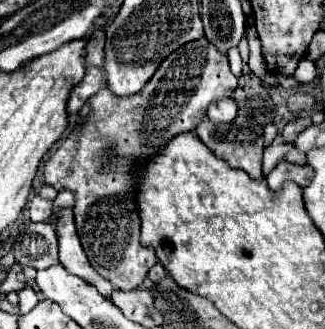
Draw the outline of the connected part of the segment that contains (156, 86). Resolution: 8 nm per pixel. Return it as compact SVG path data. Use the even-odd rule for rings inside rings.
M200 37L196 41L190 41L176 49L172 55L166 57L166 61L158 67L154 77L140 89L140 93L134 93L130 97L116 97L110 89L98 91L88 101L92 103L92 113L86 119L86 125L80 129L76 127L72 135L60 145L60 149L50 157L50 161L44 167L46 183L56 187L58 191L70 189L76 197L74 205L74 217L76 217L76 229L84 247L86 257L90 259L92 267L108 279L116 289L120 291L132 291L142 285L148 271L158 263L156 253L152 249L146 249L140 245L140 217L136 209L136 169L150 157L154 157L174 135L184 131L194 131L198 117L206 113L208 105L220 97L232 97L236 89L236 77L230 71L228 57L220 53L206 37ZM104 145L108 145L114 151L114 159L108 163L102 163L100 155L104 153Z

